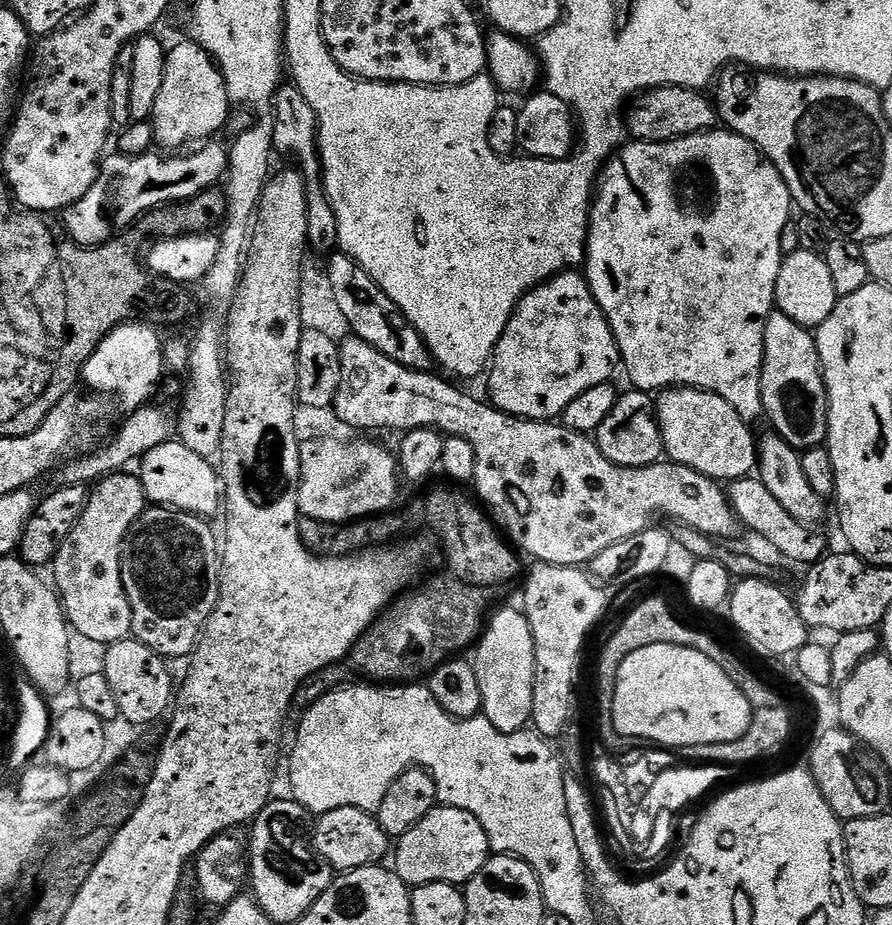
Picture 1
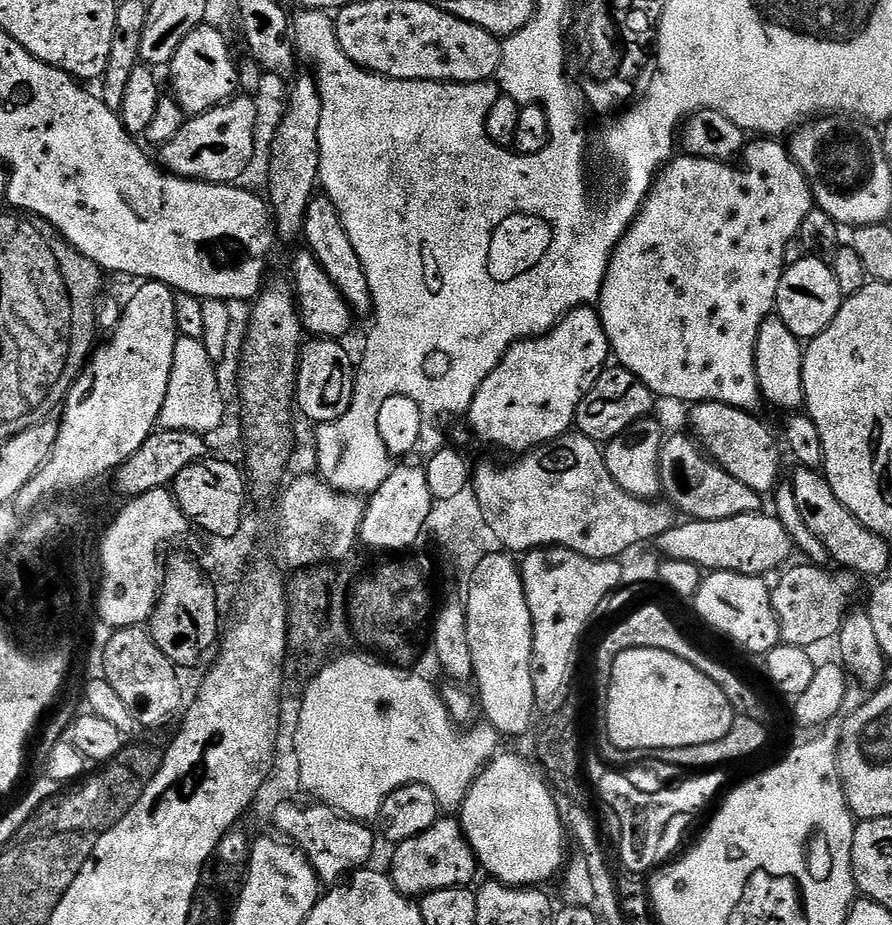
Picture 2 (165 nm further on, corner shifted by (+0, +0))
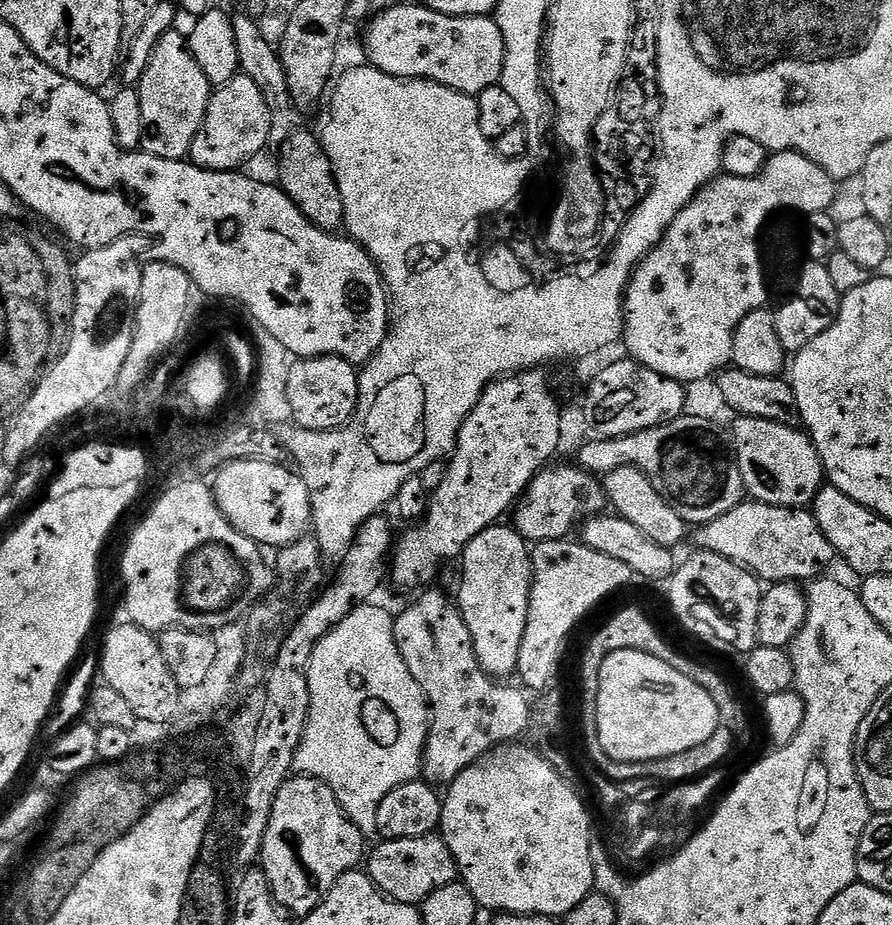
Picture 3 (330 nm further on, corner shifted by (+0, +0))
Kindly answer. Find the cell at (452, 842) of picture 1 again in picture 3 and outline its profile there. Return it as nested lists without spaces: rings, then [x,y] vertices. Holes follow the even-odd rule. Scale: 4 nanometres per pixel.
[[[439,834],[380,842],[373,852],[371,849],[367,857],[366,871],[389,900],[417,906],[423,904],[424,899],[430,894],[434,894],[434,890],[453,883],[458,876],[454,858]]]

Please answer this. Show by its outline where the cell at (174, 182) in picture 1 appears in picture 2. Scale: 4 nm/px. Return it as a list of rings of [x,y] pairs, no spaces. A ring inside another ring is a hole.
[[[237,94],[226,104],[211,108],[201,116],[185,119],[182,130],[159,149],[159,163],[173,176],[181,176],[184,180],[235,184],[253,155],[255,108],[256,102],[251,95]]]

